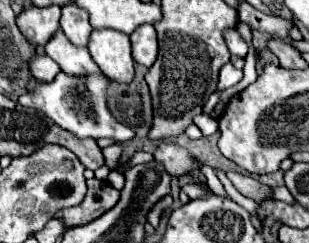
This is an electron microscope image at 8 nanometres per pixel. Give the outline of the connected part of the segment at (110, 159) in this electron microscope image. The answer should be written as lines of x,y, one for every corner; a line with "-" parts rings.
112,144
112,146
102,148
102,154
106,158
108,168
116,168
118,166
118,160
120,160
120,154
122,154
122,148
118,144

